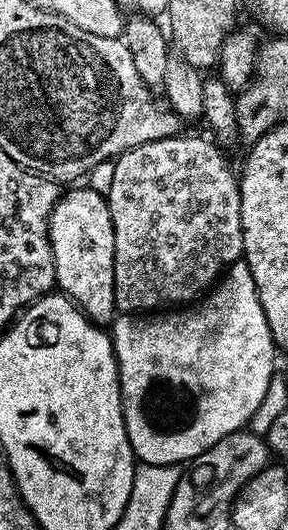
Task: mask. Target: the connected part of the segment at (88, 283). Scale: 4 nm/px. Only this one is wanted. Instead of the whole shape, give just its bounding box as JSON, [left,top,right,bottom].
[50,188,119,328]

